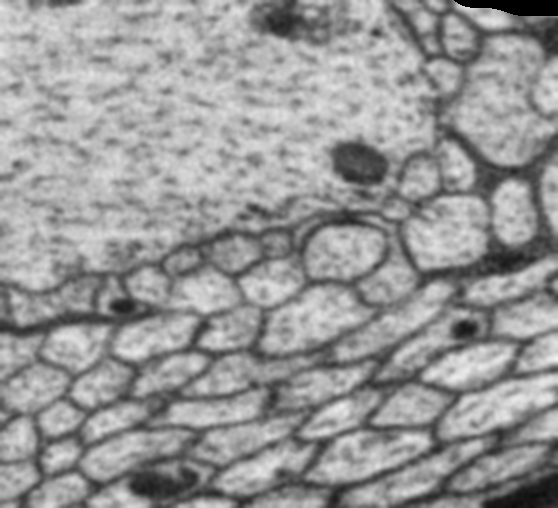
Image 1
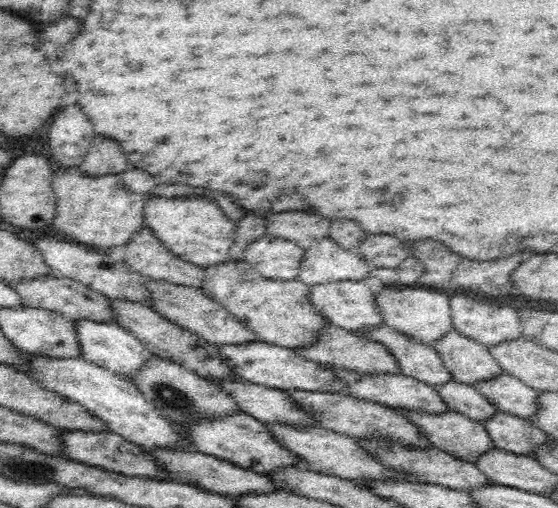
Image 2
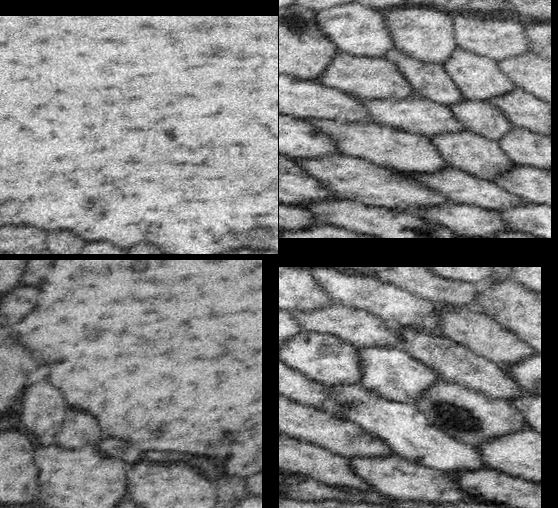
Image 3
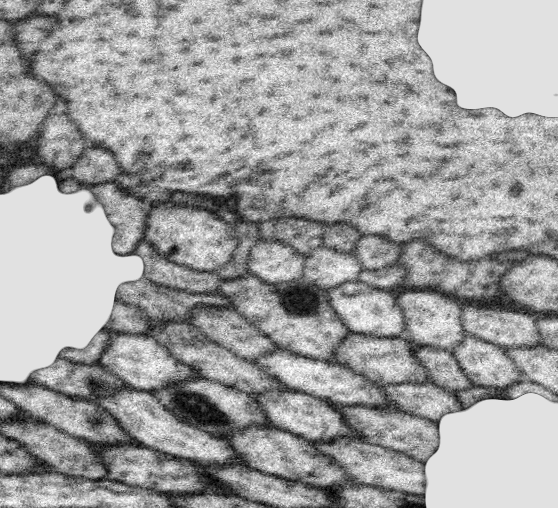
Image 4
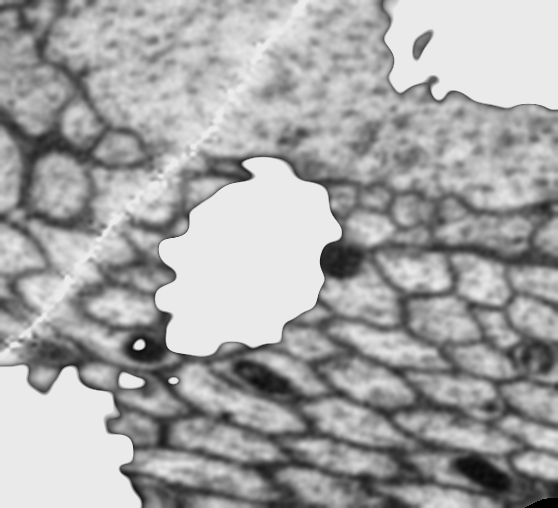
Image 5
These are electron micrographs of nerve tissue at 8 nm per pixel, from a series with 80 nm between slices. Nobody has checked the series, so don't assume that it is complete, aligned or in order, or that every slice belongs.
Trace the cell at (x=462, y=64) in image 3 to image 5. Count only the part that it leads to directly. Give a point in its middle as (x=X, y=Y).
(x=535, y=319)

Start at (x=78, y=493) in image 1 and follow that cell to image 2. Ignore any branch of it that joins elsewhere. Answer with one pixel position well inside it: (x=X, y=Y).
(x=523, y=472)

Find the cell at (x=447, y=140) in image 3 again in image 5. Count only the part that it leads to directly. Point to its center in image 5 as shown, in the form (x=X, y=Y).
(x=535, y=401)

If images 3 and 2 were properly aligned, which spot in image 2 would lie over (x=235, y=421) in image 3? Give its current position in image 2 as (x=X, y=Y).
(x=257, y=163)

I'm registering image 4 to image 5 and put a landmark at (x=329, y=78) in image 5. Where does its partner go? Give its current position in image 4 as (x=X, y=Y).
(x=296, y=118)

